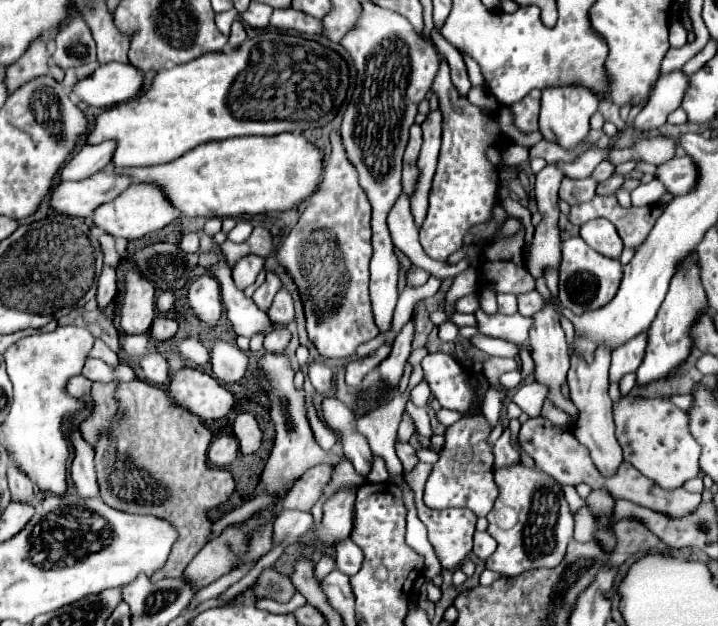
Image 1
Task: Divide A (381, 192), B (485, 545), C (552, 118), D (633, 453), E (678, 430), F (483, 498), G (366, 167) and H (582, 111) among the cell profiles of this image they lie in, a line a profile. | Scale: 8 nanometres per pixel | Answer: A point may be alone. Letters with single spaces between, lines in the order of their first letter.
A G
B
C H
D E
F

